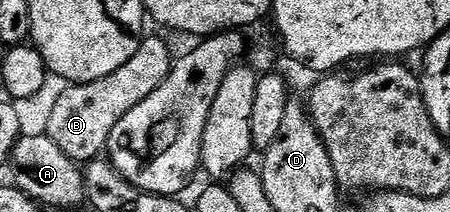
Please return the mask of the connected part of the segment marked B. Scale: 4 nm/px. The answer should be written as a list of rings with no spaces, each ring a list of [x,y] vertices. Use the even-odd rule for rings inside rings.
[[[144,36],[136,54],[107,78],[68,84],[61,99],[57,99],[53,106],[46,137],[76,163],[96,160],[106,150],[109,135],[113,135],[113,127],[117,127],[117,123],[121,123],[121,119],[125,119],[125,115],[129,115],[137,103],[145,103],[145,99],[149,99],[149,95],[161,87],[172,64],[170,47],[159,37]]]

